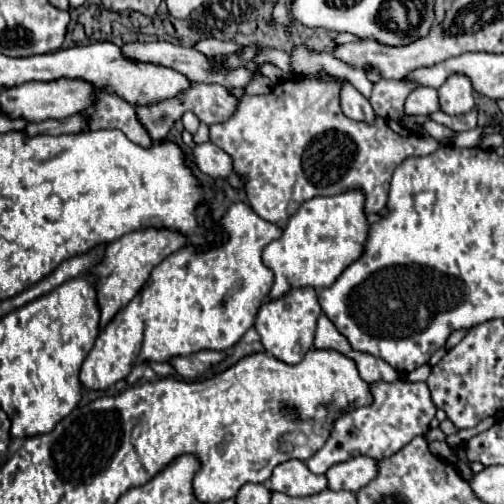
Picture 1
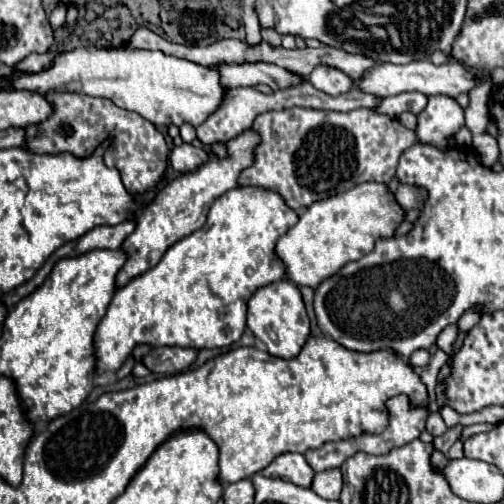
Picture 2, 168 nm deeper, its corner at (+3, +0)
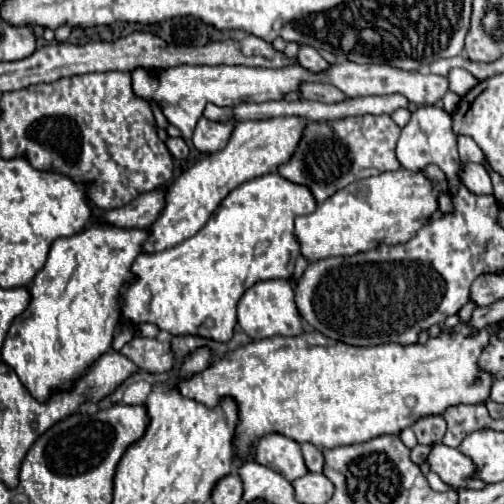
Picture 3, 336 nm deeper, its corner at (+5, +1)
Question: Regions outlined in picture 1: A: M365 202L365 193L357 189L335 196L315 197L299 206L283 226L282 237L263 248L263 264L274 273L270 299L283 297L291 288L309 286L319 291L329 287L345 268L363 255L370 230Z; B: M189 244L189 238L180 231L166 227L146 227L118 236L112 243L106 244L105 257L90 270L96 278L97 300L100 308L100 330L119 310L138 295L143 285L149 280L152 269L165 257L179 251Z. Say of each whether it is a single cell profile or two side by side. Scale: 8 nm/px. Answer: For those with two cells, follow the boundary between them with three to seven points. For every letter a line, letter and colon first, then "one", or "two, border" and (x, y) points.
A: one
B: one

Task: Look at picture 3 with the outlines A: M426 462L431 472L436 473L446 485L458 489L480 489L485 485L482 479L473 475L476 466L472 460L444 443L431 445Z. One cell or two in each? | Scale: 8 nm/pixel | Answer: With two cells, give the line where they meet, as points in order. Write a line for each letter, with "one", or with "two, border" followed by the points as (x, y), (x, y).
A: one

